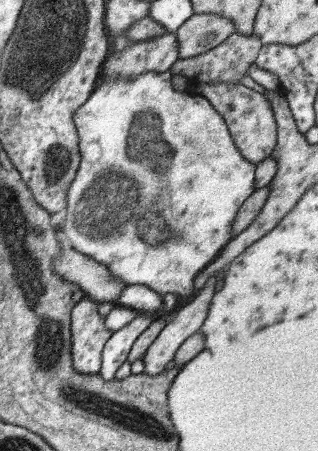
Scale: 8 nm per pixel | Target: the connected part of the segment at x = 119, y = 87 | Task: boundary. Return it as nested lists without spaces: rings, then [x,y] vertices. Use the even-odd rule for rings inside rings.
[[[144,72],[135,78],[115,78],[104,80],[98,88],[91,91],[85,104],[78,108],[73,115],[73,122],[79,136],[79,153],[81,156],[75,180],[72,180],[66,197],[67,217],[64,224],[60,224],[60,236],[64,236],[64,244],[72,244],[72,248],[101,262],[112,272],[114,278],[124,280],[126,284],[144,284],[160,295],[168,292],[178,294],[184,300],[196,293],[194,281],[198,272],[202,272],[218,254],[220,250],[232,240],[232,224],[240,206],[255,191],[256,163],[246,160],[238,147],[234,144],[229,128],[222,116],[200,94],[184,93],[173,88],[173,74],[167,72]]]

